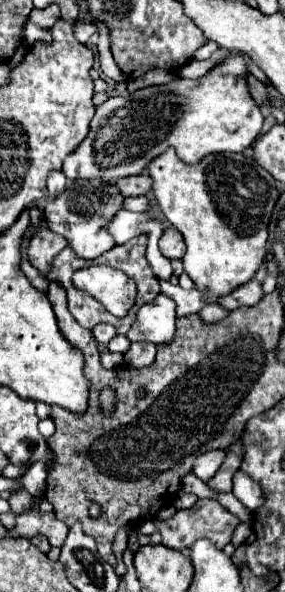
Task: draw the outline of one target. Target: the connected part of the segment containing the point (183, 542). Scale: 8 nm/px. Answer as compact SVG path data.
M198 499L194 507L178 511L168 521L156 521L156 519L150 518L142 521L137 528L142 534L147 536L154 532L160 533L162 535L162 543L166 547L182 551L182 549L192 547L192 543L198 541L198 539L210 539L216 545L216 549L222 549L226 543L230 543L232 533L234 533L238 523L240 523L238 517L234 517L230 511L226 511L216 499Z

